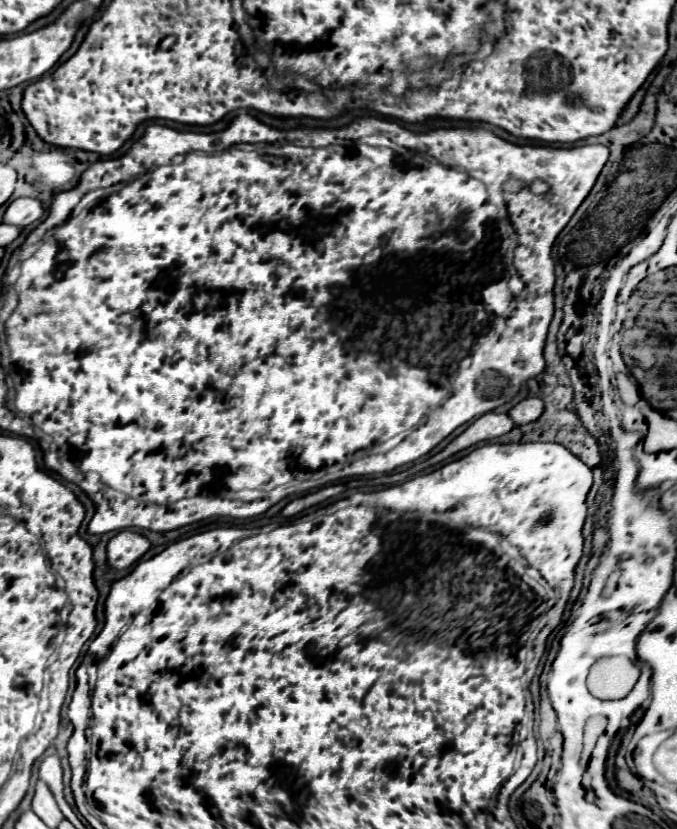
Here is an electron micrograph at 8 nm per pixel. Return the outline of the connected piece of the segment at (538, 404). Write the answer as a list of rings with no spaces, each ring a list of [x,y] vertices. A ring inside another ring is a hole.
[[[528,397],[520,403],[516,403],[512,409],[510,409],[510,417],[516,425],[524,425],[524,423],[530,423],[530,421],[536,421],[544,411],[544,403],[540,397]]]

